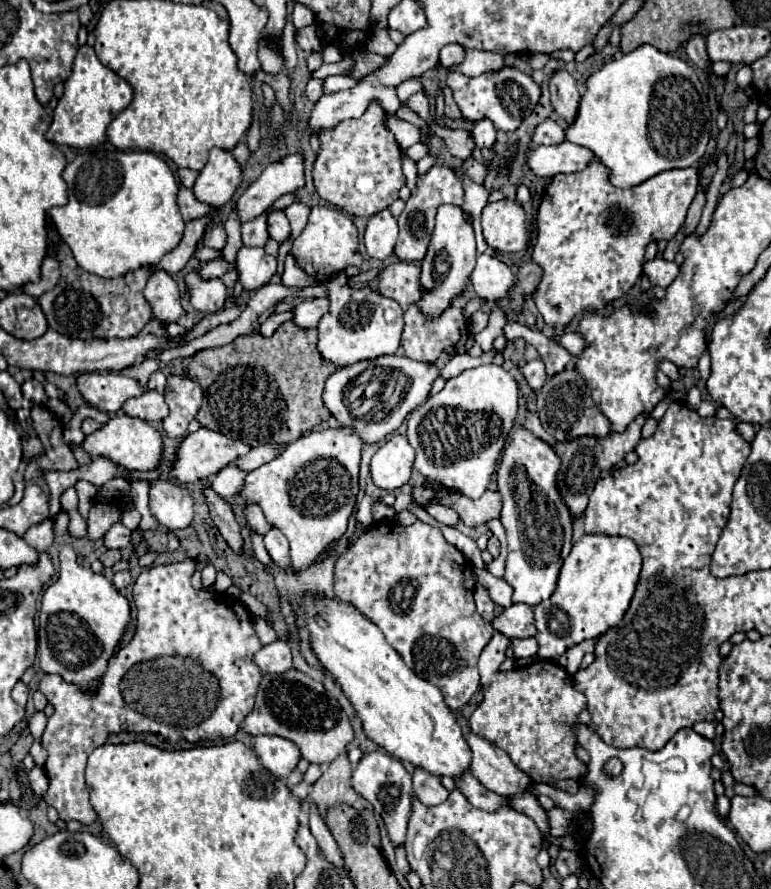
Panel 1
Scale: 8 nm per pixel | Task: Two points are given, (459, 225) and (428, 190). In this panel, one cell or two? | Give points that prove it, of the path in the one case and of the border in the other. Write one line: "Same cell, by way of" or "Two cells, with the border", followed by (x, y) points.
Two cells, with the border (420, 264), (424, 260), (424, 257), (426, 256), (428, 245), (431, 241), (431, 236), (435, 227), (435, 216), (438, 207), (443, 204), (462, 206)

